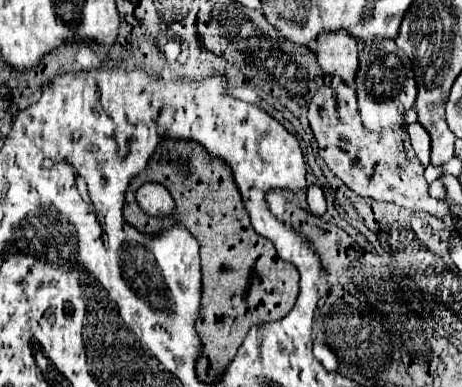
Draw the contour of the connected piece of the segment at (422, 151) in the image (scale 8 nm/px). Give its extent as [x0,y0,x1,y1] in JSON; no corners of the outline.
[407,123,431,167]

